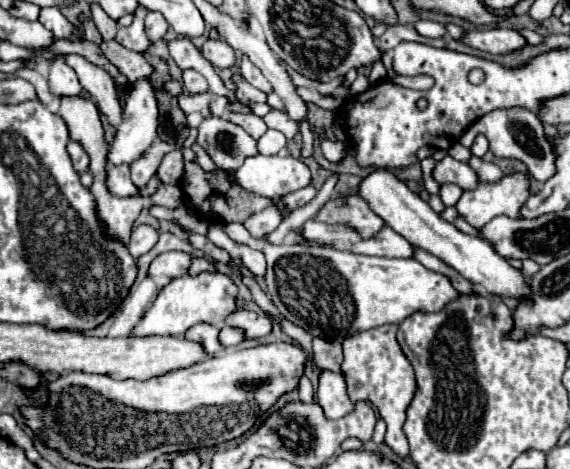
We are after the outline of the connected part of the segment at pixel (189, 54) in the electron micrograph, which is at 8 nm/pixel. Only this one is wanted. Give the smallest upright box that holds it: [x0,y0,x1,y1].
[167,38,235,100]

